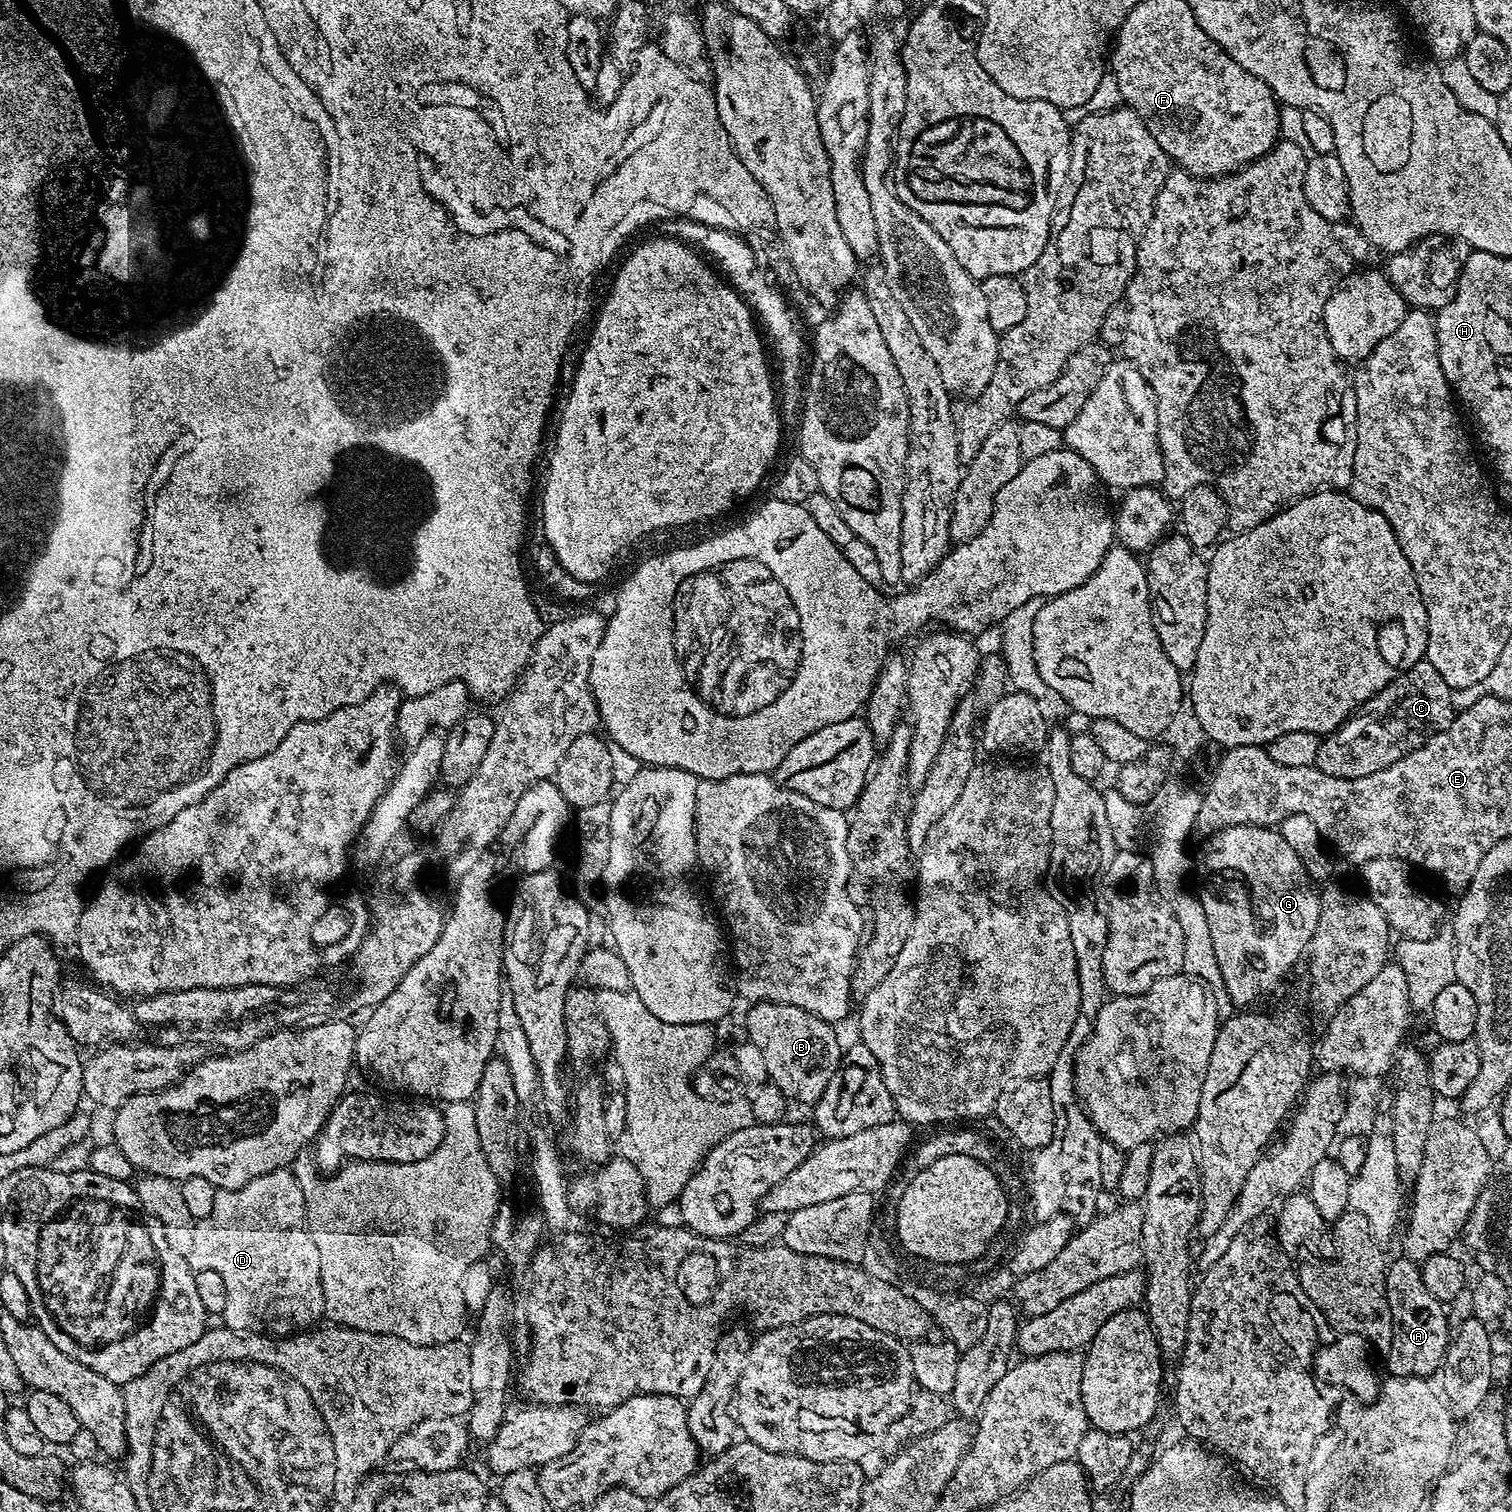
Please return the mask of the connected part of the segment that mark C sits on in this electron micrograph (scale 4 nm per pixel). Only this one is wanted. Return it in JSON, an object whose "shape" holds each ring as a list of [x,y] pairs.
{"shape":[[[1425,658],[1393,678],[1378,694],[1352,713],[1340,727],[1327,733],[1318,746],[1314,765],[1334,778],[1362,778],[1390,766],[1390,762],[1425,744],[1435,732],[1446,730],[1454,715],[1450,686]]]}

